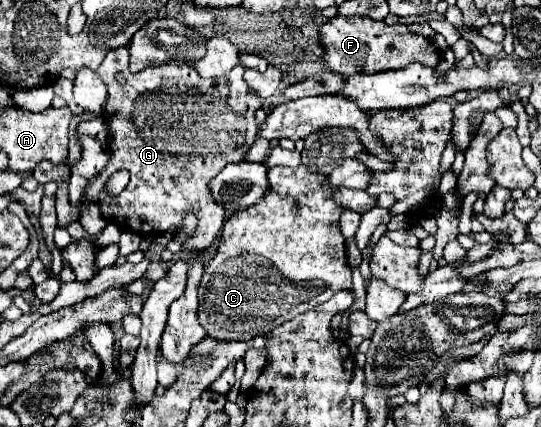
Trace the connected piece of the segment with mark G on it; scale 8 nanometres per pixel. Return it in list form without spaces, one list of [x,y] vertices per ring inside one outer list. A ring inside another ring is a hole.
[[[127,49],[109,51],[97,69],[109,91],[105,115],[111,123],[109,149],[113,159],[93,185],[89,185],[89,195],[95,189],[101,197],[99,203],[105,219],[141,235],[165,233],[171,227],[179,231],[183,215],[193,211],[199,217],[199,225],[185,249],[205,249],[215,241],[225,221],[225,209],[211,199],[209,181],[225,165],[243,161],[249,151],[245,145],[253,145],[255,141],[251,137],[257,133],[255,109],[263,101],[255,93],[249,93],[241,65],[217,79],[203,79],[191,65],[179,61],[149,67],[141,73],[127,69]],[[115,71],[125,71],[125,85],[115,81]],[[119,169],[127,169],[131,181],[121,195],[109,195],[105,181]]]

